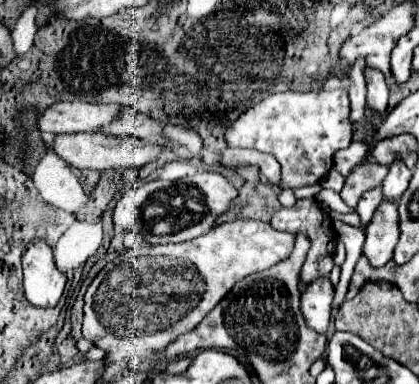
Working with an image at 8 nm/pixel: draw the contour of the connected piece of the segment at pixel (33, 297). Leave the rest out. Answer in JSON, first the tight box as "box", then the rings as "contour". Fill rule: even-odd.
{"box":[23,241,65,307],"contour":[[[33,241],[23,255],[25,297],[35,307],[55,307],[65,289],[65,277],[53,261],[53,251],[45,241]]]}

